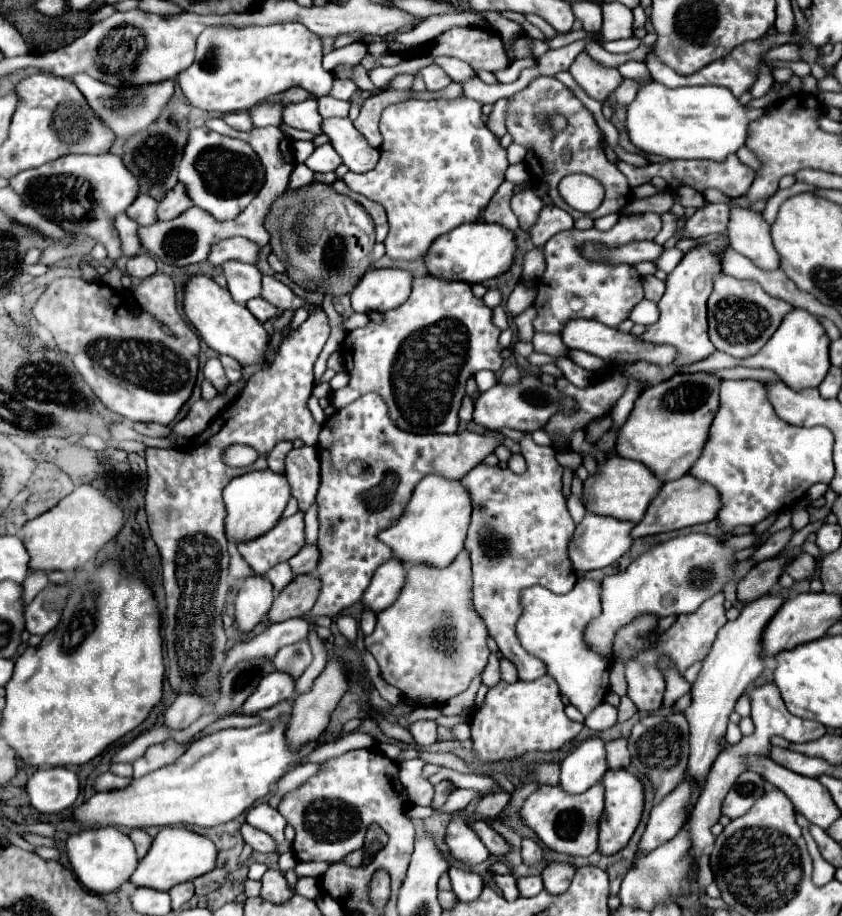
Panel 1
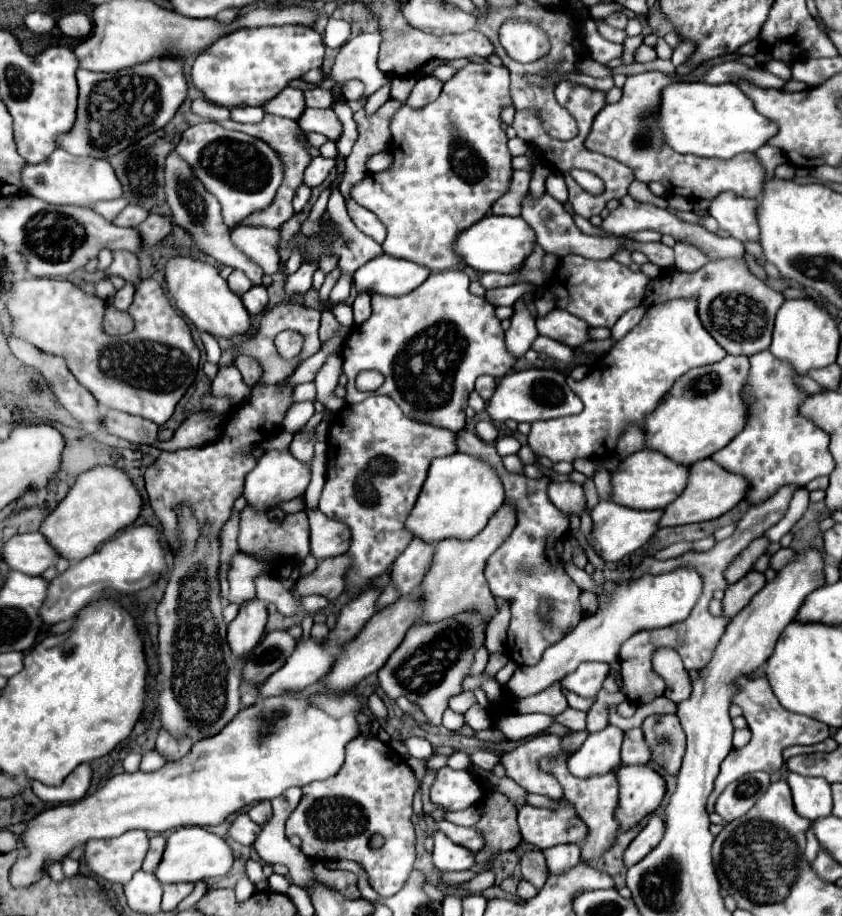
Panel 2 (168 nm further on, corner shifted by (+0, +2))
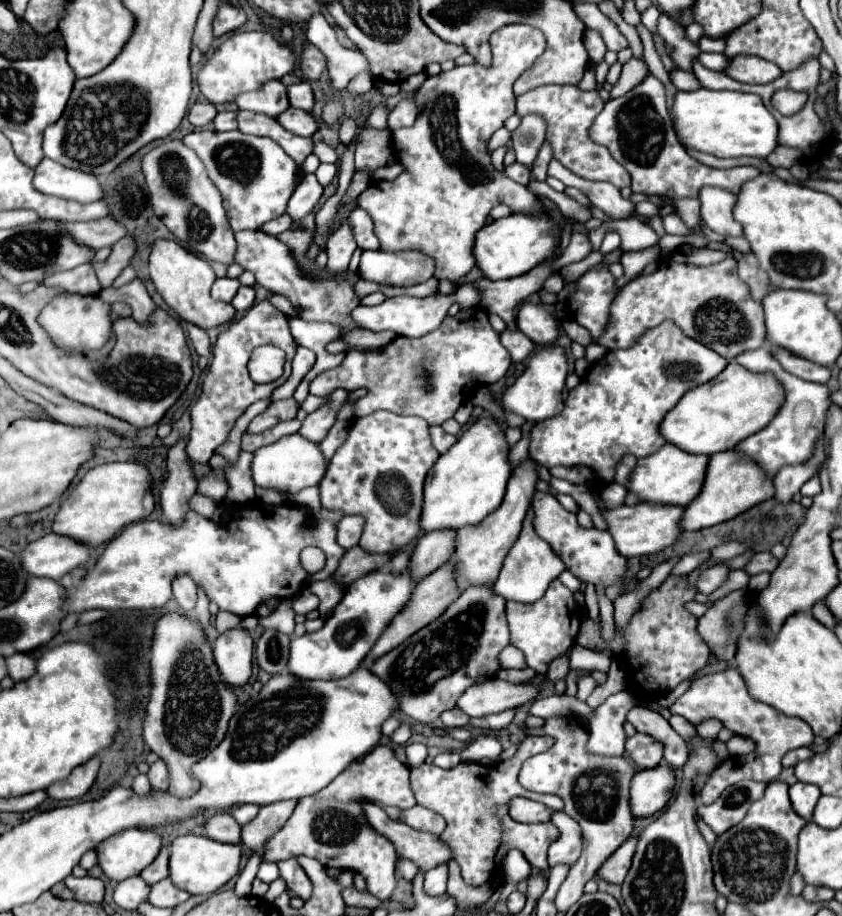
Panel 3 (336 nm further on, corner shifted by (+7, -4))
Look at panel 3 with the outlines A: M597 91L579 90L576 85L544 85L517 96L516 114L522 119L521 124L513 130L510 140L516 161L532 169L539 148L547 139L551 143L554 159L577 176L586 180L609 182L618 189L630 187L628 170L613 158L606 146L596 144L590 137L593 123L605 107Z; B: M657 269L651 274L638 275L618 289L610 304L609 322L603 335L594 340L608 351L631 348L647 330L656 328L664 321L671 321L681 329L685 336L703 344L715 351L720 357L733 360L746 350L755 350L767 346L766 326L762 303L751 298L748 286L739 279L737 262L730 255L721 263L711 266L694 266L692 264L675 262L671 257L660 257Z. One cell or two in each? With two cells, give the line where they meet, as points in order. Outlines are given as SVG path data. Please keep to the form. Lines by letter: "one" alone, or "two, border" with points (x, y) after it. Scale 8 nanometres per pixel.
A: two, border (522, 117), (529, 113), (541, 116), (547, 125), (545, 130), (546, 138)
B: one

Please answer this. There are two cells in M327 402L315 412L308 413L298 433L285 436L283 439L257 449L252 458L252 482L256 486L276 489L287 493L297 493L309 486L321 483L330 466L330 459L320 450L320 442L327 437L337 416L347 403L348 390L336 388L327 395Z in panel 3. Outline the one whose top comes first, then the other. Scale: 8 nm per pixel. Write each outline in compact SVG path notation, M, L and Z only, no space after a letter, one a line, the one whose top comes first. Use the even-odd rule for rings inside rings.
M336 388L326 398L327 402L322 404L318 410L308 413L298 431L301 436L307 438L307 441L316 444L320 444L327 437L329 430L337 420L341 408L347 403L349 392L345 388Z
M291 434L283 439L257 449L252 458L252 482L256 486L297 493L309 486L321 483L330 466L330 459L323 455L320 444L307 441L301 434Z

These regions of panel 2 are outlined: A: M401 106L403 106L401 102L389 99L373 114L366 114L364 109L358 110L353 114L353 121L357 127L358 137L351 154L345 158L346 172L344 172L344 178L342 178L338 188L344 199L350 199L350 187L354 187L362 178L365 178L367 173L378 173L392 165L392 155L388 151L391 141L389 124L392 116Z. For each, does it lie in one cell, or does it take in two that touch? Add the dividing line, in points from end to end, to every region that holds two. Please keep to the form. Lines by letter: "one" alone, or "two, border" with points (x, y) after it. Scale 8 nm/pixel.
A: two, border (387, 150), (373, 153), (366, 160), (364, 164), (367, 172)

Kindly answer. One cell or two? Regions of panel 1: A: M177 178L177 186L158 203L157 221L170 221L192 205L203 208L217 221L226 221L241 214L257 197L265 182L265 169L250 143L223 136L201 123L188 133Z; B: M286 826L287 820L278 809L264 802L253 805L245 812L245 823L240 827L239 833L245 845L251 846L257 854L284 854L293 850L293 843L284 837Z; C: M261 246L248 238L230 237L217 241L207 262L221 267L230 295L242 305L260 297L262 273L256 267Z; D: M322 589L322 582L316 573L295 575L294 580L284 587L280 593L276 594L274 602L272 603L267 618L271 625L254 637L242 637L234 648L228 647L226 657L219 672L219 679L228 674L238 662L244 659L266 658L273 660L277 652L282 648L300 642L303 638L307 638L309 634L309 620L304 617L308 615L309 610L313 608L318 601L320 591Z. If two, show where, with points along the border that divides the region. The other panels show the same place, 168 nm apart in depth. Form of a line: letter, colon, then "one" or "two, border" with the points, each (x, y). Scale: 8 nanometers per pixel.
A: two, border (178, 183), (182, 184), (182, 190), (193, 204)
B: two, border (245, 823), (265, 831), (273, 840), (277, 851)
C: two, border (255, 265), (243, 261), (230, 260), (225, 261), (221, 267)
D: two, border (303, 617), (292, 617), (271, 623)

